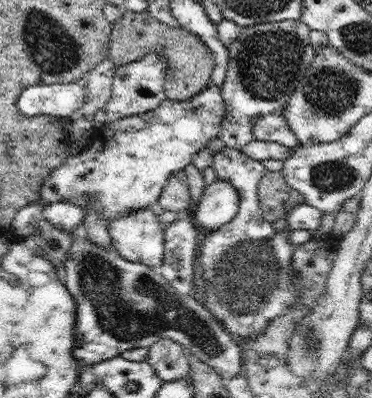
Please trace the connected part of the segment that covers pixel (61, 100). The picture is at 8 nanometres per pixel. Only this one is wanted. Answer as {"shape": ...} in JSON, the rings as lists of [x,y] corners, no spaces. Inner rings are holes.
{"shape":[[[85,79],[67,84],[53,83],[47,87],[33,85],[19,95],[17,109],[27,117],[57,116],[67,121],[70,115],[85,103],[85,97],[87,97]]]}

